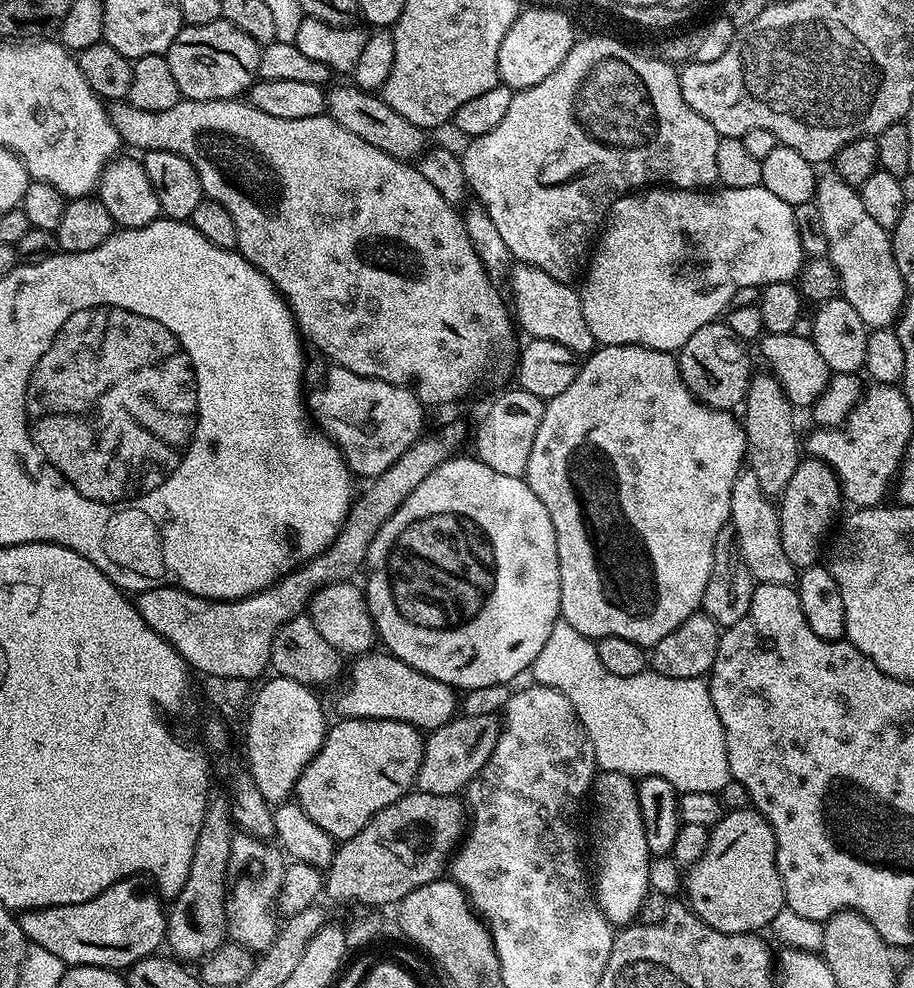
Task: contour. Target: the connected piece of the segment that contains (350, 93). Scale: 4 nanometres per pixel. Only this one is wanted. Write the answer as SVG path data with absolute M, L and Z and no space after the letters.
M348 84L342 85L341 88L327 89L327 115L331 116L334 122L338 122L342 130L350 130L350 134L358 134L362 142L370 142L370 146L378 146L378 150L390 154L394 159L405 162L415 161L426 148L425 129L414 126L414 122L406 122L406 118L402 118L398 110L390 110L388 103L379 95L364 92L361 88Z

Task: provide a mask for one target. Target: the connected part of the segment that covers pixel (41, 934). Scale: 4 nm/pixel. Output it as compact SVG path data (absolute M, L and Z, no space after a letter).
M125 878L114 882L102 894L86 902L70 906L50 906L49 908L29 908L19 913L20 929L29 944L37 944L62 958L66 966L98 966L113 970L127 970L147 956L159 953L168 934L168 917L161 897L151 887L147 888L136 878Z

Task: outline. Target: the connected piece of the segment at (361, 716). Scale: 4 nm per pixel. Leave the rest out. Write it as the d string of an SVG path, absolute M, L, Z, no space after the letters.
M387 651L366 652L351 663L348 681L336 692L337 717L345 720L397 720L421 730L431 730L449 724L457 715L457 689L406 666L406 662Z

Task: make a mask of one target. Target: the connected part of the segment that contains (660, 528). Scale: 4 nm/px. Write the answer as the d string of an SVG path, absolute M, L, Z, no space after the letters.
M605 344L597 347L585 360L588 361L580 364L580 373L574 382L544 405L542 426L538 426L538 434L534 434L534 450L530 450L526 479L530 490L538 494L538 502L546 506L546 514L550 514L550 522L554 526L560 571L561 617L583 636L627 638L641 648L651 650L666 638L666 634L670 634L670 630L682 626L682 622L703 605L718 530L725 528L730 520L730 490L734 490L734 478L738 478L740 469L746 464L744 425L737 417L736 420L732 417L731 411L712 408L693 396L680 376L680 365L673 353L641 344Z

